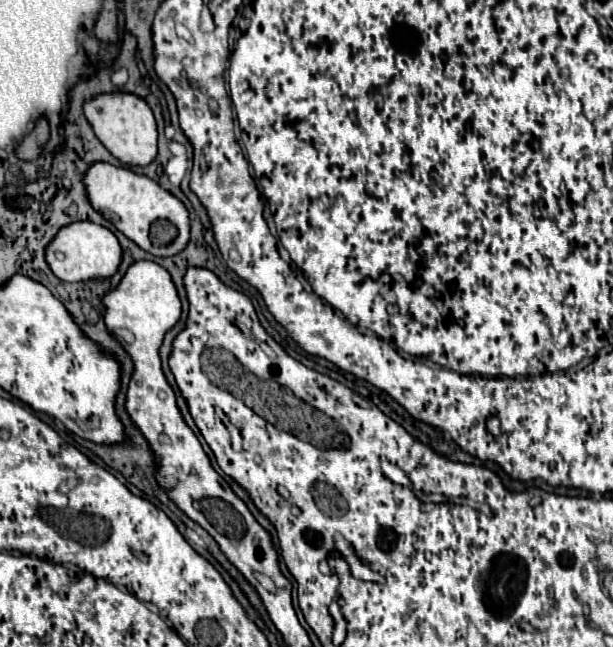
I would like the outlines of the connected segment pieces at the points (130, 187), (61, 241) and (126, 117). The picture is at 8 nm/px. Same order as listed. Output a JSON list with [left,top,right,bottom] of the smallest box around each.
[[83,163,189,257],[47,221,123,281],[85,93,157,167]]

